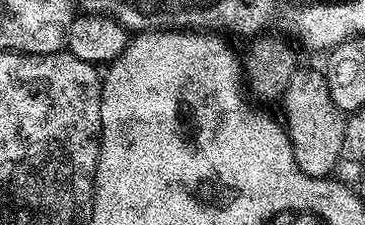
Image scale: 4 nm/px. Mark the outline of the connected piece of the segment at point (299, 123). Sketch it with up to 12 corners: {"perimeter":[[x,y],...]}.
{"perimeter":[[299,66],[280,106],[296,165],[329,176],[347,116]]}

